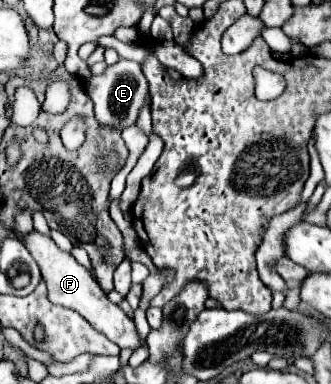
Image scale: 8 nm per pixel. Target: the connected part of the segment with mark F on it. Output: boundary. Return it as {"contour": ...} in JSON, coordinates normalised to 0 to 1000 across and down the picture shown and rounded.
{"contour":[[[94,599],[94,604],[69,620],[69,635],[76,635],[76,646],[94,656],[94,667],[118,682],[130,729],[136,729],[142,755],[148,755],[148,781],[154,781],[160,792],[239,813],[263,839],[275,839],[275,849],[281,849],[293,865],[317,870],[317,875],[323,875],[335,891],[347,891],[360,906],[414,911],[414,906],[438,901],[438,885],[414,870],[408,839],[402,839],[353,792],[341,792],[341,786],[317,771],[317,760],[299,750],[299,740],[287,734],[287,724],[275,719],[275,708],[269,708],[257,693],[245,693],[215,661],[190,656],[190,651],[154,625],[154,615],[118,609],[112,599]]]}

